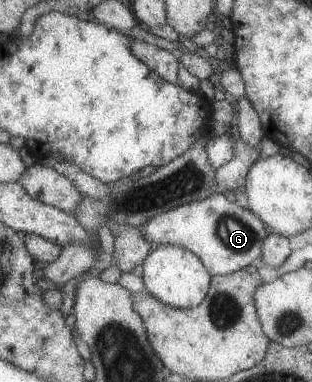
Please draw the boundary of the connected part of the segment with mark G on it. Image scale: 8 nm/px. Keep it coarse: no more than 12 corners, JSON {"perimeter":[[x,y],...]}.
{"perimeter":[[224,195],[140,230],[152,249],[192,251],[213,276],[257,264],[265,224]]}

